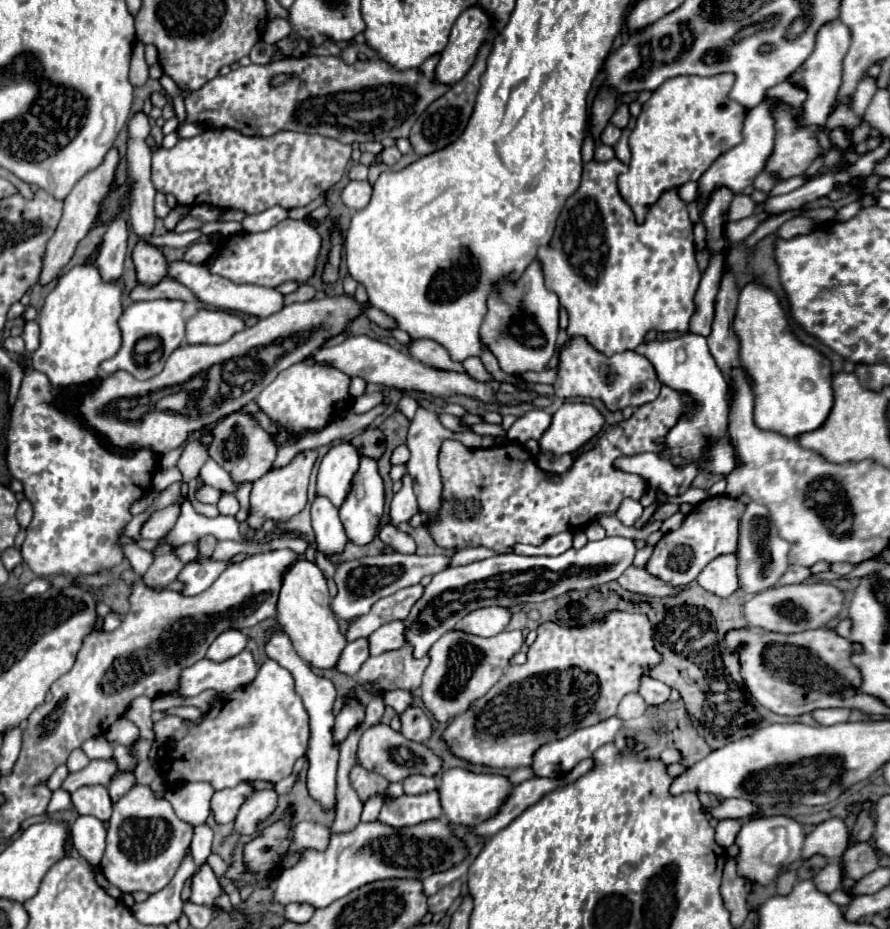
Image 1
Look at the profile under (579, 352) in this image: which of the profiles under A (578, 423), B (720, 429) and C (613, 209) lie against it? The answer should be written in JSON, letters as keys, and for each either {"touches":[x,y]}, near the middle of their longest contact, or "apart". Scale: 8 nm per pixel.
{"A":{"touches":[579,398]},"B":{"touches":[651,364]},"C":{"touches":[599,350]}}

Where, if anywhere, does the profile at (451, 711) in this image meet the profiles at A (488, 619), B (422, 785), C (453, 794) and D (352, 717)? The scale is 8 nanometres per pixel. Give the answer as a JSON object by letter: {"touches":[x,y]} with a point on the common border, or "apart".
{"A":{"touches":[478,634]},"B":"apart","C":"apart","D":"apart"}

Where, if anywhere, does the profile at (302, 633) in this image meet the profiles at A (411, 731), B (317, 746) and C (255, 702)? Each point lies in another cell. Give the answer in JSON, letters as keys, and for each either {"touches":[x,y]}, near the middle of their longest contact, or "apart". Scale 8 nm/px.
{"A":"apart","B":{"touches":[294,648]},"C":"apart"}

